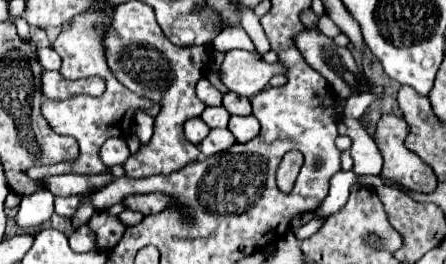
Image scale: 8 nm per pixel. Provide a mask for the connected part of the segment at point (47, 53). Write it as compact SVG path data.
M41 48L37 52L37 61L45 70L59 70L61 58L53 48Z

